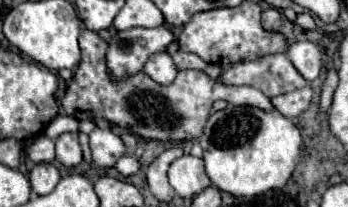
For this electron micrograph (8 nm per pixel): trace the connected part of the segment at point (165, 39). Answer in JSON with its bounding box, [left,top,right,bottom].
[106,25,172,79]

